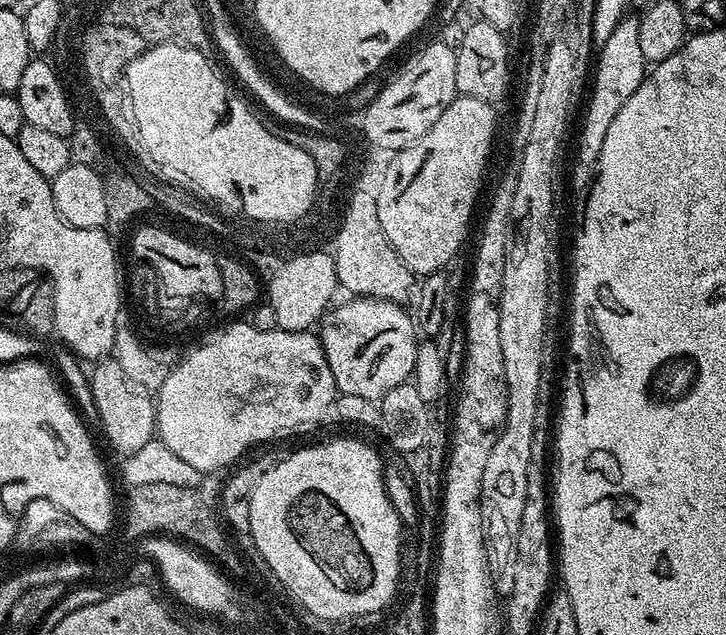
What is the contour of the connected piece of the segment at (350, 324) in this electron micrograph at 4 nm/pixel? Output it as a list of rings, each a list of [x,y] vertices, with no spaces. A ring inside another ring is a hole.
[[[348,298],[345,304],[338,304],[325,315],[318,328],[337,393],[358,394],[358,398],[378,402],[394,386],[409,383],[418,343],[413,317],[409,313],[407,316],[401,305],[383,300]]]

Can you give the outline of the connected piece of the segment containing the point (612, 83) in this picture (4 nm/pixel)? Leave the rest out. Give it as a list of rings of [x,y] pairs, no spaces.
[[[632,14],[625,15],[618,22],[618,26],[614,28],[613,34],[606,42],[598,48],[600,57],[594,60],[594,70],[596,66],[596,77],[591,77],[590,90],[592,86],[592,97],[590,95],[586,100],[586,107],[583,109],[584,121],[580,124],[580,156],[584,160],[599,161],[600,151],[602,150],[602,142],[606,138],[606,130],[610,130],[610,122],[614,122],[614,118],[618,115],[618,110],[622,110],[622,106],[626,106],[626,101],[630,98],[630,94],[634,94],[634,90],[638,90],[638,86],[644,81],[646,75],[646,61],[642,54],[642,46],[638,43],[638,26],[639,19]]]

